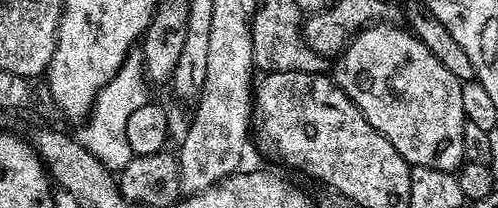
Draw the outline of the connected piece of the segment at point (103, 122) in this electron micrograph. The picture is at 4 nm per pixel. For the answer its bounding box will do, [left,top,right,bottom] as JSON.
[77,52,149,172]

